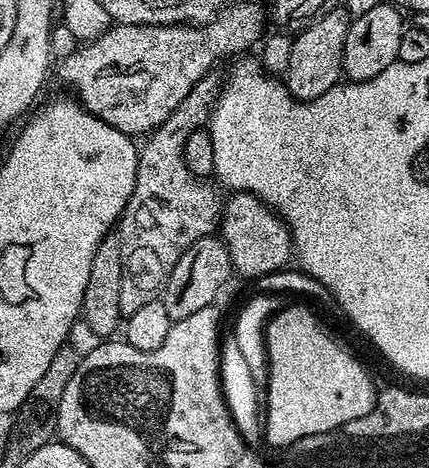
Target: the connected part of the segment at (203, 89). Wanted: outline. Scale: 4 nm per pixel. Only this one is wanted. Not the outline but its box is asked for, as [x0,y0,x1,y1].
[116,73,224,317]

